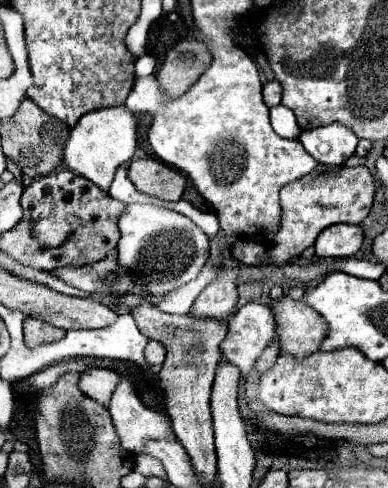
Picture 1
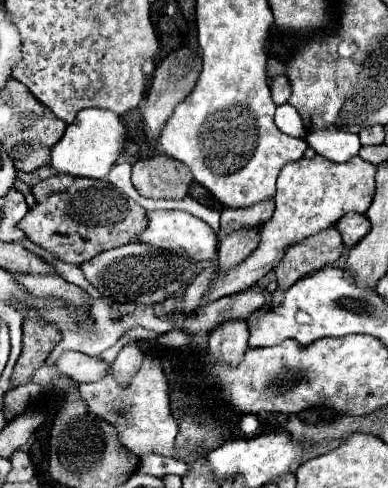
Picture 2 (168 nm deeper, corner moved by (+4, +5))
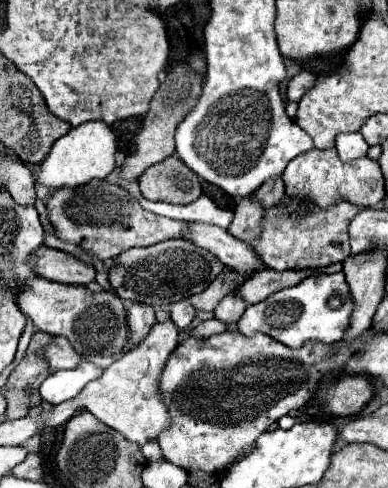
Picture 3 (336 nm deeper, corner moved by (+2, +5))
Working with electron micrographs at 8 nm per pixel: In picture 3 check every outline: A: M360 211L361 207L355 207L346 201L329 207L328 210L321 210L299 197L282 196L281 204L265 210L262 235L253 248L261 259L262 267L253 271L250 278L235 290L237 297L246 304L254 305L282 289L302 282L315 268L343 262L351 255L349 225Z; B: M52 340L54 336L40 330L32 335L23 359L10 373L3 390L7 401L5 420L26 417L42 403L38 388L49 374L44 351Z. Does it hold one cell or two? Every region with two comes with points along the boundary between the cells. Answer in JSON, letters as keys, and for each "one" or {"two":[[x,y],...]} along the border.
{"A":{"two":[[262,267],[270,267],[279,271],[312,269]]},"B":"one"}

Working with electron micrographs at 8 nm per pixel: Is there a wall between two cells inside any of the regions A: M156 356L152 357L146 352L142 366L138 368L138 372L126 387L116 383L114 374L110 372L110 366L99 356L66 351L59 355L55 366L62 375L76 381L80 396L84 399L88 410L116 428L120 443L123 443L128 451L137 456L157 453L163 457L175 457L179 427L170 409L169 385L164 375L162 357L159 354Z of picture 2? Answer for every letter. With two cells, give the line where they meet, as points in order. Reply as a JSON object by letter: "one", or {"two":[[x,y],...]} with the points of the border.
{"A":{"two":[[109,371],[97,380],[78,385]]}}

